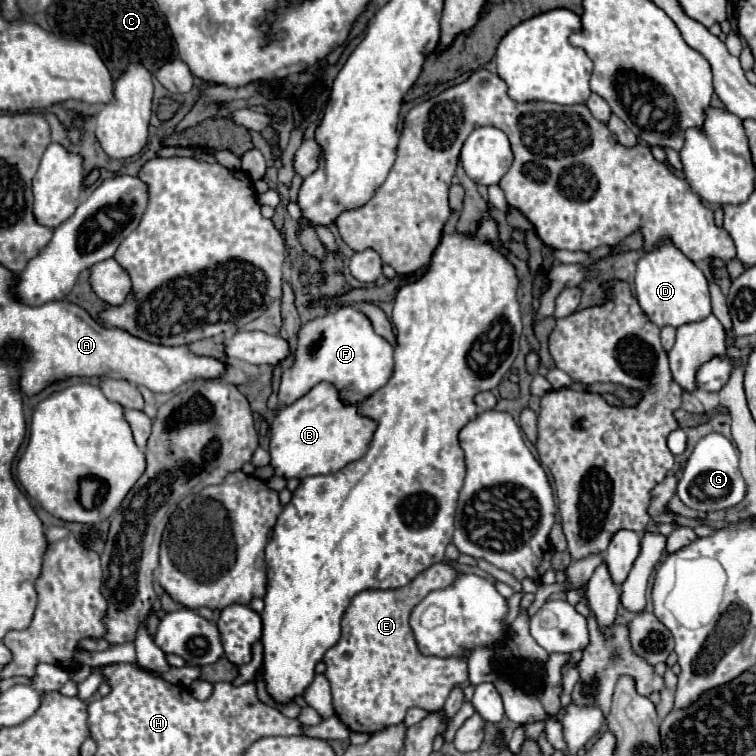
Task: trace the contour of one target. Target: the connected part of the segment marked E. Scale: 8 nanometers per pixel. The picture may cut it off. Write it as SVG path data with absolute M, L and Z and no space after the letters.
M438 563L396 591L362 591L350 601L342 617L342 637L322 657L326 663L324 675L332 687L336 717L350 731L376 733L398 725L410 707L422 707L430 713L438 711L450 691L468 681L466 659L424 657L408 625L412 607L430 591L448 587L456 579L456 573L460 571L452 565Z

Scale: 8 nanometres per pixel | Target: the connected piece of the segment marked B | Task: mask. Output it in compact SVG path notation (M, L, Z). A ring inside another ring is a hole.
M316 385L308 395L304 395L296 405L284 407L272 427L270 427L270 465L278 477L284 479L304 479L310 475L330 475L340 471L344 465L360 459L364 449L368 449L368 437L372 437L372 421L364 421L364 417L356 417L356 405L340 405L340 397L332 385Z

